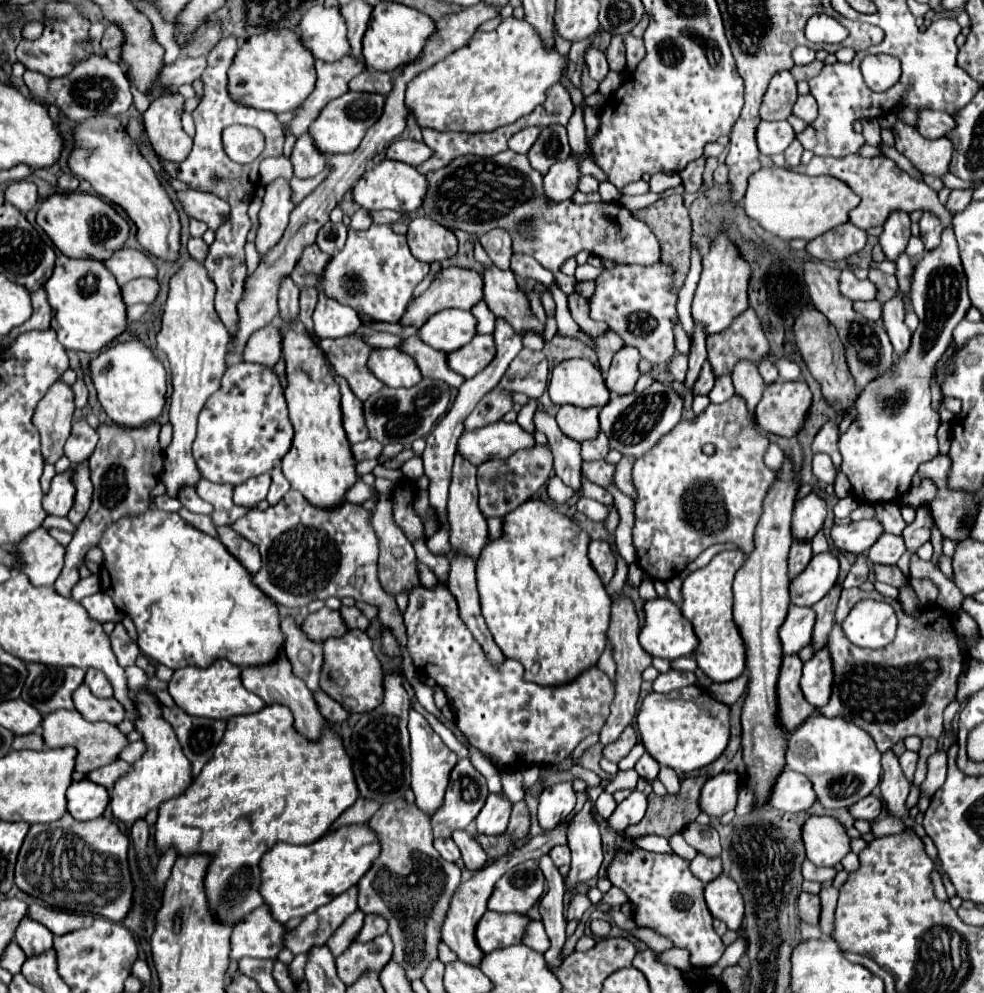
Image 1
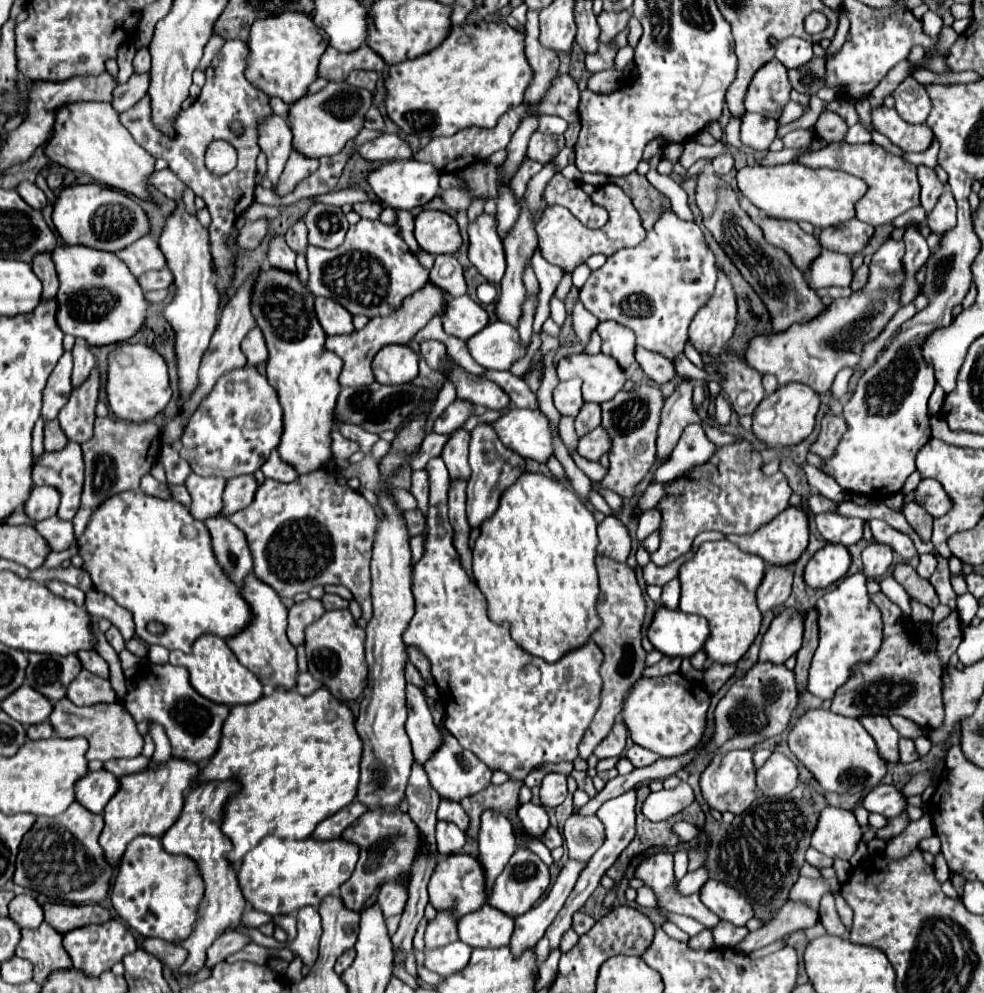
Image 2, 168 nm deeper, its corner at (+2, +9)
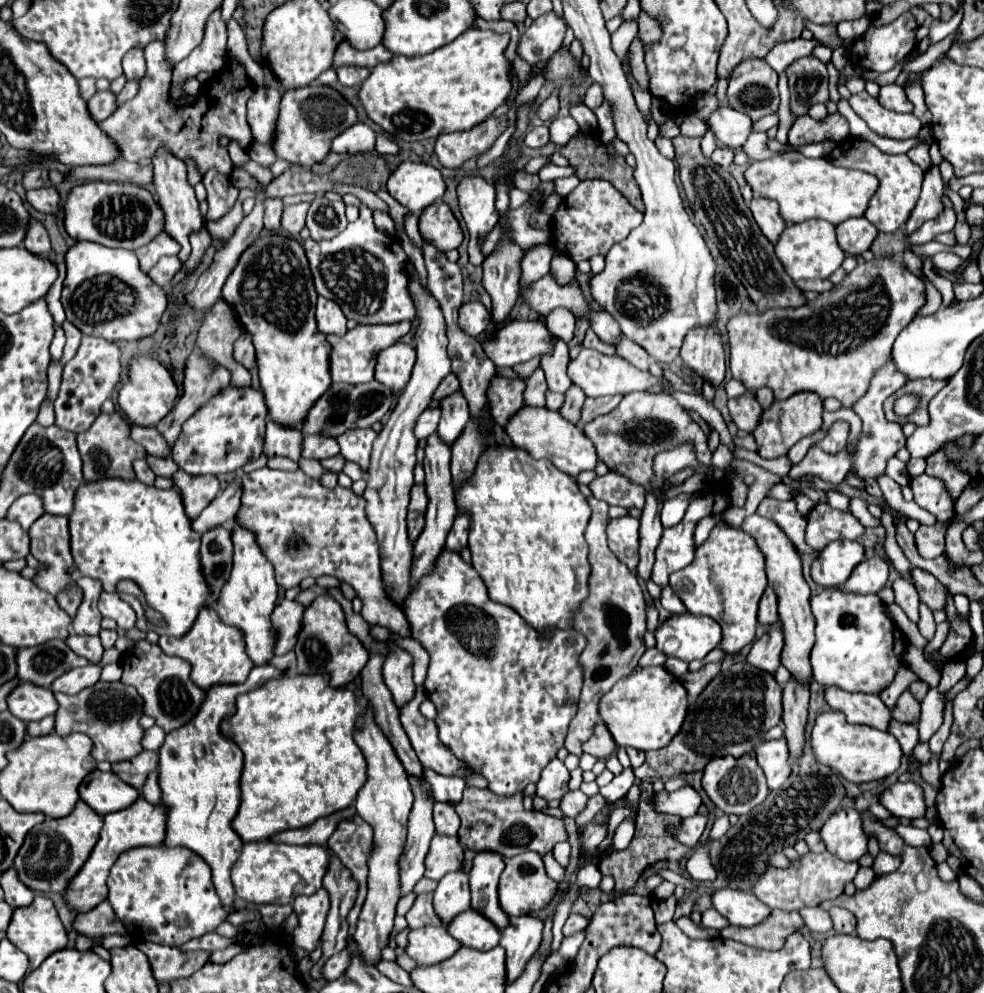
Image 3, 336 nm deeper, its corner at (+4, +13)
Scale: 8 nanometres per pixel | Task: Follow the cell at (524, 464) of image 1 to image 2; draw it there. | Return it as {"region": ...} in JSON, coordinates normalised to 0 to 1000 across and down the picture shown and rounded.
{"region":[[[486,427],[480,433],[480,443],[478,443],[478,471],[480,471],[480,479],[476,483],[474,520],[478,532],[486,532],[494,522],[498,522],[500,516],[504,516],[510,493],[520,489],[524,481],[535,473],[535,463],[524,455],[518,455],[518,451],[512,451],[500,427]]]}

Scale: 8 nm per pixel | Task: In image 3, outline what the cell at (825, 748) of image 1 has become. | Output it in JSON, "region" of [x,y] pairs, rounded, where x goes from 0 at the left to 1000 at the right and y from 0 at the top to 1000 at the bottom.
{"region":[[[848,715],[835,717],[829,721],[823,737],[823,749],[831,769],[837,769],[850,775],[860,788],[866,788],[866,790],[896,785],[909,779],[917,763],[917,755],[907,739],[894,737],[890,733],[874,731],[874,729],[862,729],[858,719]]]}

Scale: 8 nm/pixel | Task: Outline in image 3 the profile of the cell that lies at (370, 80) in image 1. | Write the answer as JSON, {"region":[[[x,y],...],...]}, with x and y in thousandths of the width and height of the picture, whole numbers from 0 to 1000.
{"region":[[[350,66],[343,68],[341,73],[343,73],[343,83],[348,87],[366,87],[376,75],[374,68],[362,68],[362,66]]]}

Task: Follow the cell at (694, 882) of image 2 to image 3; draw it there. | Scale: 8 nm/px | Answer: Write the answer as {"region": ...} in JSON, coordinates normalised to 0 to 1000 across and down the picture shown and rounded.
{"region":[[[679,902],[677,906],[663,906],[663,916],[667,920],[667,928],[681,928],[685,924],[687,914],[687,902]]]}

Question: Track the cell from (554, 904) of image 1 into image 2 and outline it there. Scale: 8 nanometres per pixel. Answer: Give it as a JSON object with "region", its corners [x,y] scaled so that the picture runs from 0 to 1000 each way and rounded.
{"region":[[[541,808],[527,813],[526,823],[535,834],[536,840],[544,845],[549,845],[559,831],[555,814]]]}

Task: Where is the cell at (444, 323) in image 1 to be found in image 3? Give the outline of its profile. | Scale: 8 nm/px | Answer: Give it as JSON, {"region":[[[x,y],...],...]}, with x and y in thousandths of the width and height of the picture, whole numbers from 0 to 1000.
{"region":[[[478,302],[472,304],[465,312],[465,328],[478,336],[478,338],[488,338],[494,334],[498,326],[498,316],[494,308],[488,302]]]}

